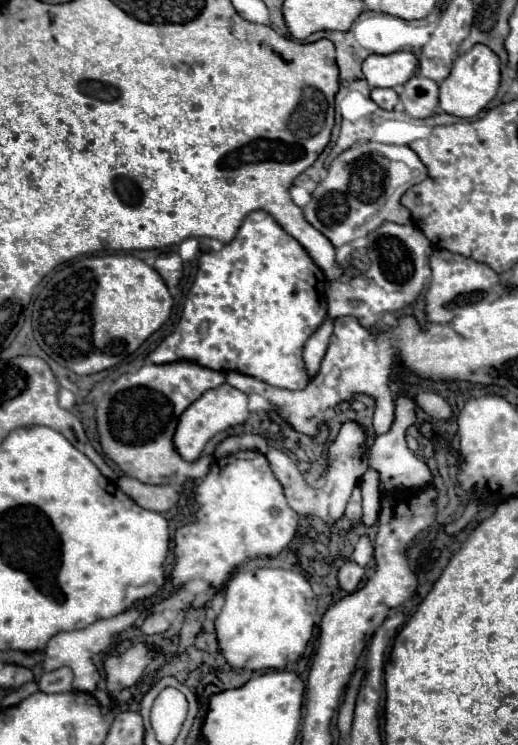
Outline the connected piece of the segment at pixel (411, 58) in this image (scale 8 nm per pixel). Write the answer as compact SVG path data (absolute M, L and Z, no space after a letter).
M401 50L387 56L371 54L363 62L363 76L371 88L395 88L405 84L417 72L417 58L413 52Z

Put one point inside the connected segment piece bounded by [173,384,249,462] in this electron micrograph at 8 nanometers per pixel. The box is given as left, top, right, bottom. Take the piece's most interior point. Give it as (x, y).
(217, 409)

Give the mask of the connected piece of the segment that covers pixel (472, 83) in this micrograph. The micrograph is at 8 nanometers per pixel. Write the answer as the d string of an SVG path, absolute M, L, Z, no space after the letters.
M475 44L469 52L461 54L453 62L451 74L439 84L439 106L447 114L459 118L473 118L493 100L499 88L499 80L501 80L501 72L499 72L497 54L493 54L485 44Z

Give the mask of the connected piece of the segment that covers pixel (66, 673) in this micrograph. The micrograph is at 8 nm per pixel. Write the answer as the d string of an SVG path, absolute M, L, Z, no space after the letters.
M59 668L53 672L45 672L39 678L39 690L41 692L71 692L73 690L73 672L71 668Z

